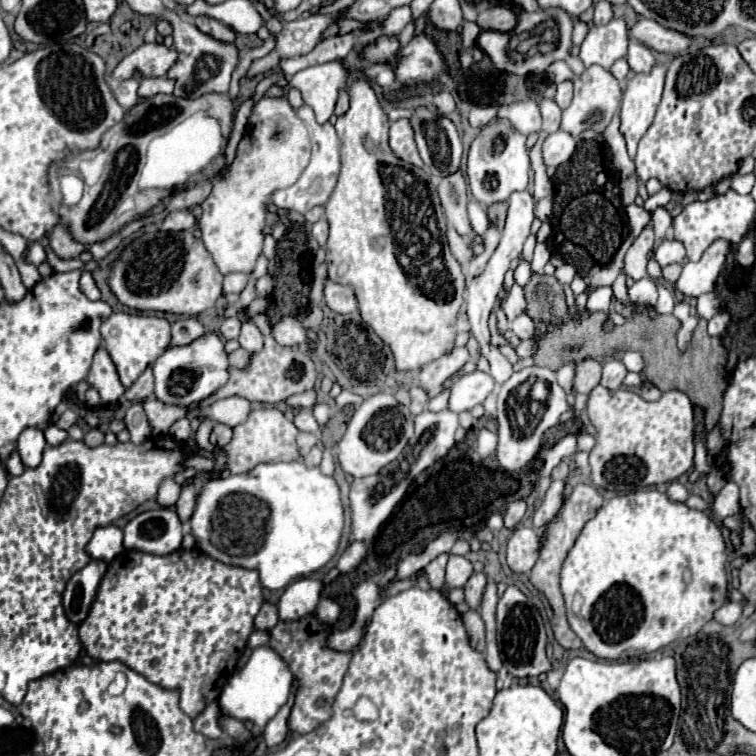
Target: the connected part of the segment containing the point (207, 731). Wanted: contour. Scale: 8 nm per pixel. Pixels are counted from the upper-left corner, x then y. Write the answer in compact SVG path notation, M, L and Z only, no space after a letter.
M211 702L195 720L195 730L201 732L205 738L219 738L223 734L223 728L219 724L219 704Z

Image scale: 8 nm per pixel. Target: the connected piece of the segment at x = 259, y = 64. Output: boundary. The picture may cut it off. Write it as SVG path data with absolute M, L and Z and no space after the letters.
M311 14L307 18L297 18L293 22L285 22L281 34L277 36L277 46L271 54L261 60L255 60L247 72L247 78L253 78L261 72L267 72L279 64L281 58L301 56L311 52L321 40L321 32L335 20L335 16Z

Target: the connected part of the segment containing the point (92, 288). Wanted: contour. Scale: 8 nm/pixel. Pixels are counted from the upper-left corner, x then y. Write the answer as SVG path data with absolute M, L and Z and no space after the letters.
M83 270L83 274L81 274L81 290L89 300L99 300L99 296L101 296L99 288L93 280L93 274L89 270Z

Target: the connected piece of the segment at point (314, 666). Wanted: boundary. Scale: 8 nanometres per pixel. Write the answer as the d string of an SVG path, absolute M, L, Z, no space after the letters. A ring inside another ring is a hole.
M305 616L299 622L279 622L271 630L269 646L287 662L293 676L299 680L299 692L295 696L295 704L293 704L293 710L289 716L289 728L297 734L307 734L321 722L329 720L333 696L341 688L343 676L345 676L349 660L351 660L349 652L329 650L325 646L327 636L329 636L329 628L325 624L321 624L315 616ZM319 700L325 700L325 704L319 706L317 704Z

